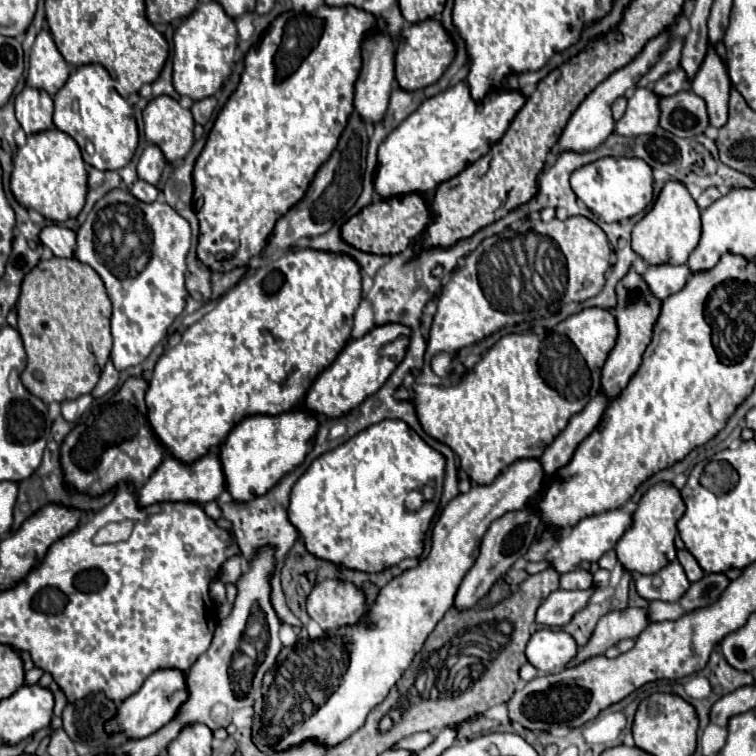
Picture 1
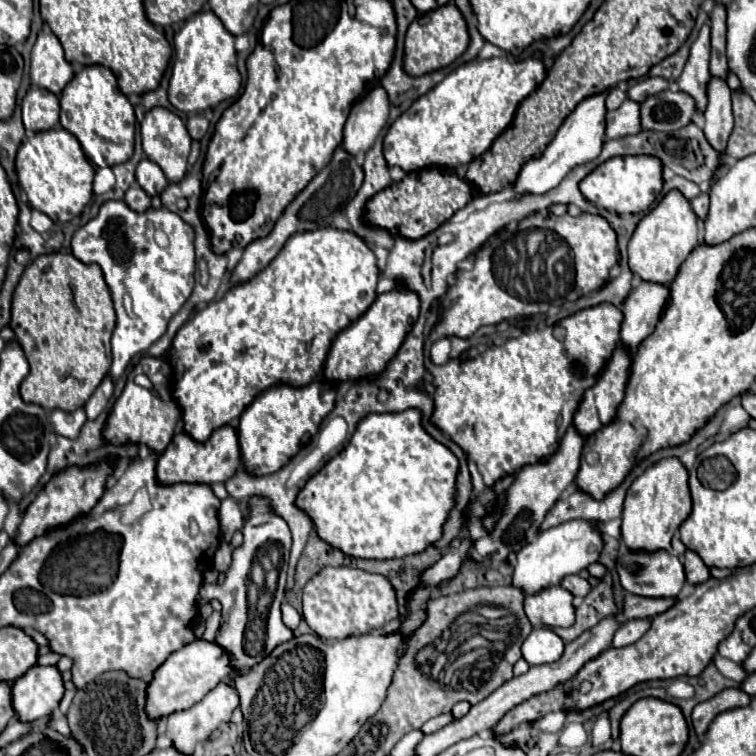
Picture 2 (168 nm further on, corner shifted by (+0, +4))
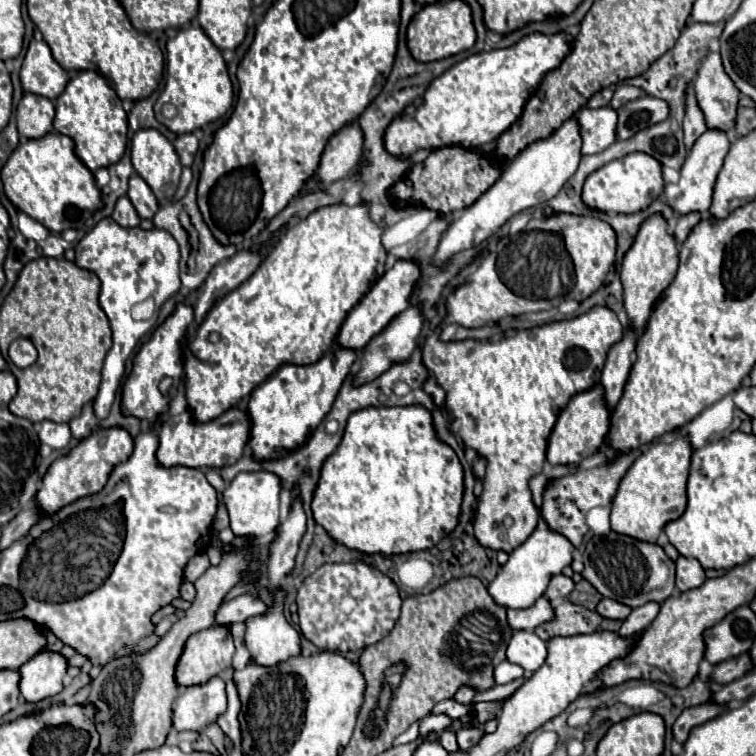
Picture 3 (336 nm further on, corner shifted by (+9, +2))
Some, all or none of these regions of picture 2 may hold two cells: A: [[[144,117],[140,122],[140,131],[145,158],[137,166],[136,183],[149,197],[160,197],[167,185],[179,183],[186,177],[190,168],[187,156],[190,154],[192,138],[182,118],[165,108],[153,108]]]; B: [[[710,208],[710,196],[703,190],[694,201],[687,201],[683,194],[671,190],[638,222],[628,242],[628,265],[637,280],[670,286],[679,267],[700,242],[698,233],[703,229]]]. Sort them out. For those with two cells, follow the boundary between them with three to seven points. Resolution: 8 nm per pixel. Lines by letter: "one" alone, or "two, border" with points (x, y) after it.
A: two, border (145, 157), (150, 159), (170, 182)
B: two, border (690, 201), (690, 208), (697, 218), (699, 228)

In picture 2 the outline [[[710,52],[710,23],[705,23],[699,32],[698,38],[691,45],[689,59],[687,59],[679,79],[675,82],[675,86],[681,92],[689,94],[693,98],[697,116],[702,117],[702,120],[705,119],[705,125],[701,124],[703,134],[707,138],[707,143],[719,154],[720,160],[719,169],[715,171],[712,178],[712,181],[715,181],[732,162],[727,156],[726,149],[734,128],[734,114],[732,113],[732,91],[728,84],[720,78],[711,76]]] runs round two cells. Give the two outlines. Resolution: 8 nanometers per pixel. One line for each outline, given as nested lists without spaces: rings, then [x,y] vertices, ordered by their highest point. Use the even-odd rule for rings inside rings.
[[[705,23],[695,39],[689,53],[689,59],[682,74],[675,82],[676,88],[689,94],[697,110],[697,116],[703,117],[708,104],[707,86],[711,80],[710,73],[710,23]]]
[[[711,77],[707,95],[708,104],[702,117],[702,120],[705,119],[705,125],[702,123],[701,128],[707,143],[719,154],[719,169],[712,178],[712,181],[715,181],[732,162],[726,153],[729,137],[734,128],[732,91],[725,81]]]

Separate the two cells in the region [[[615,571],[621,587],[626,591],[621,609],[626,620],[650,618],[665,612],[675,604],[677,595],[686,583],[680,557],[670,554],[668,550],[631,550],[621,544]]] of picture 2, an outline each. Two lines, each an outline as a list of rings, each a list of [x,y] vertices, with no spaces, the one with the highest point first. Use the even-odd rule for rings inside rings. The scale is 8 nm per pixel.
[[[621,544],[615,571],[619,575],[620,585],[626,593],[644,598],[676,599],[686,583],[684,566],[680,557],[670,554],[668,550],[631,550]]]
[[[625,593],[621,611],[626,620],[650,618],[668,610],[675,601],[676,599],[644,598]]]

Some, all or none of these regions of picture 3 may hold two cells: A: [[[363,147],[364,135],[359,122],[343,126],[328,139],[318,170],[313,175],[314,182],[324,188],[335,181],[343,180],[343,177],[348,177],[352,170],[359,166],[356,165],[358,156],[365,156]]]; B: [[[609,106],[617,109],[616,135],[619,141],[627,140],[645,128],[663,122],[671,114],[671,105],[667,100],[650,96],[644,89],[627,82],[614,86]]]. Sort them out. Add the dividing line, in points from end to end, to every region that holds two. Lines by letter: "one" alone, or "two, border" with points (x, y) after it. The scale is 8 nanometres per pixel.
A: one
B: two, border (645, 93), (630, 101), (616, 108)

